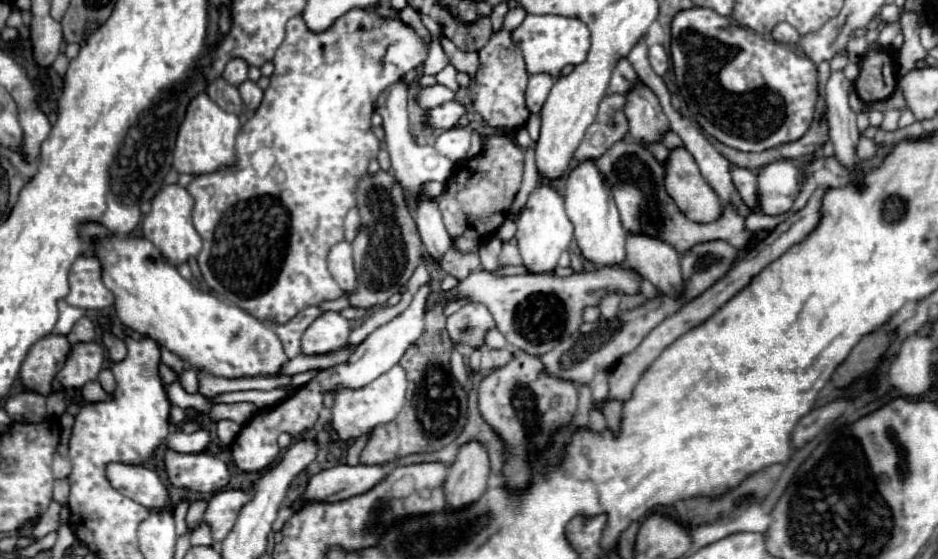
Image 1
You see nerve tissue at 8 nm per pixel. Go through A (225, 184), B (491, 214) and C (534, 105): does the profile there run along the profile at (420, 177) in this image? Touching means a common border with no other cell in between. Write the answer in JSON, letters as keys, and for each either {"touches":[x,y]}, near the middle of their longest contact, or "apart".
{"A":{"touches":[379,95]},"B":{"touches":[451,173]},"C":"apart"}

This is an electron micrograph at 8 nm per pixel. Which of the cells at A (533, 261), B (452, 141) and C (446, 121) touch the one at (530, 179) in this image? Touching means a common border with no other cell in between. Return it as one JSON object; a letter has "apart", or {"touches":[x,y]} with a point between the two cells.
{"A":{"touches":[528,198]},"B":"apart","C":"apart"}

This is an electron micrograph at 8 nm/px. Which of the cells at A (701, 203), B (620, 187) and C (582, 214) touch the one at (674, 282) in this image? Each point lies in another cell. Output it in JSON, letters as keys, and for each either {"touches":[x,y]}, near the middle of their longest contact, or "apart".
{"A":"apart","B":{"touches":[658,238]},"C":{"touches":[625,248]}}

